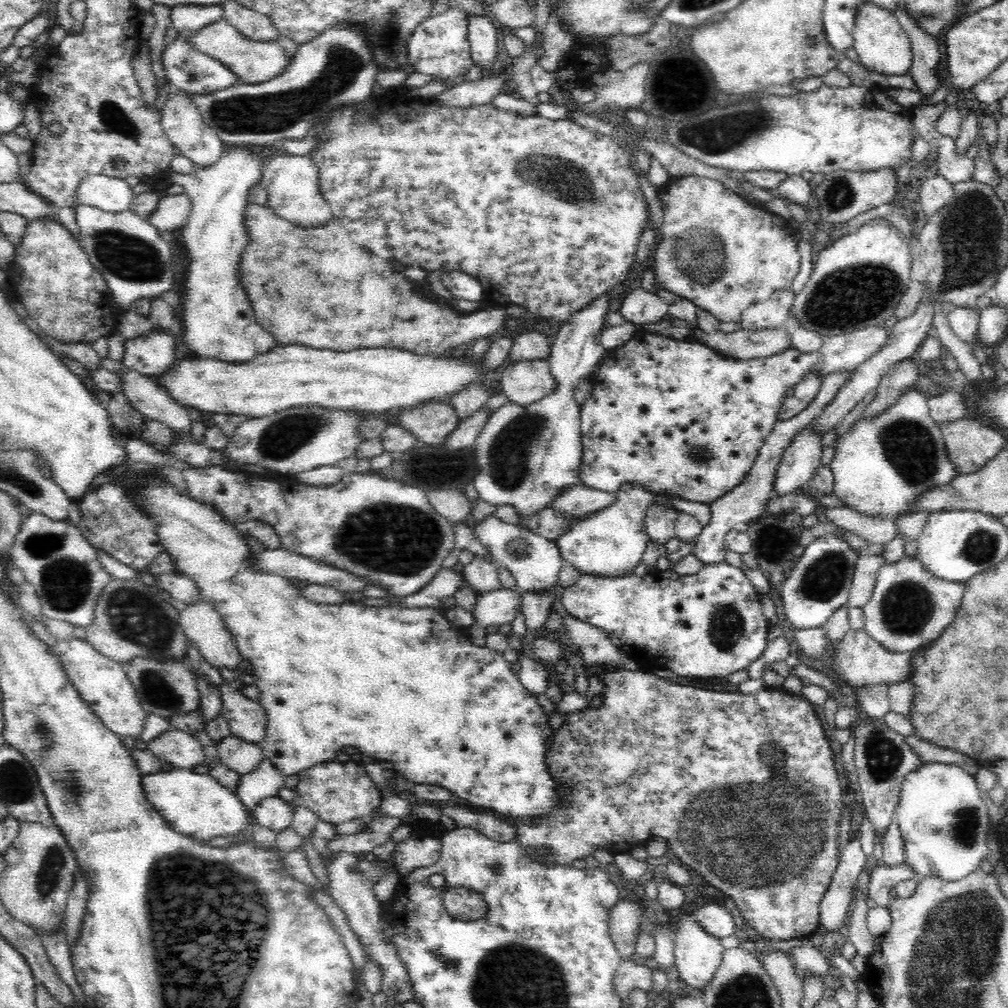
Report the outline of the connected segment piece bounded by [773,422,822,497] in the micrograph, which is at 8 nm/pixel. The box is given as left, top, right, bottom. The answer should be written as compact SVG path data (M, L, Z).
M814 424L800 432L784 450L775 474L773 496L782 497L804 488L821 467L822 437L814 431Z

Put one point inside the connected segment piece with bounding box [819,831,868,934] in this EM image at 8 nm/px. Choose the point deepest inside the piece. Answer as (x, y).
(834, 909)

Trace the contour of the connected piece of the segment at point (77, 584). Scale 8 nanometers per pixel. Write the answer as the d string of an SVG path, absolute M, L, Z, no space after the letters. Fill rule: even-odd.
M26 512L10 548L11 558L34 586L40 609L48 618L88 628L96 618L96 602L112 577L104 570L95 548L70 522L56 522L38 513Z

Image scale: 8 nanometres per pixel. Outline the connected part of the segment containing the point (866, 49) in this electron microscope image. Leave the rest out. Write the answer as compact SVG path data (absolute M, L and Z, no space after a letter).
M864 1L858 8L854 28L854 48L860 62L865 68L881 73L901 75L910 71L913 63L911 42L901 24L891 10L887 10L874 2Z

